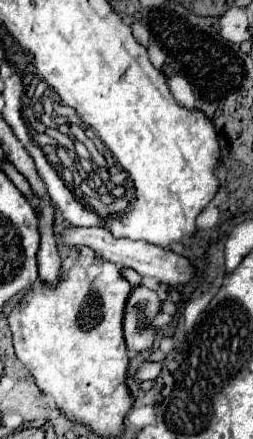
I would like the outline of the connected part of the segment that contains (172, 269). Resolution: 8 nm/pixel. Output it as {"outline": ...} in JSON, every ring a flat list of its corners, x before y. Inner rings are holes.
{"outline":[[71,227,63,233,63,241,67,243,67,247,71,251,79,251,81,245,89,245,93,251,97,251,97,255,103,255,107,261,117,263,121,267,129,267,135,269,141,277,155,277,159,283,165,283,169,287,175,287,179,283,187,283,191,281,191,277,195,275,189,259,175,255,163,247,145,243,145,241,131,241,131,239,117,239,113,237,113,233,105,227]]}

